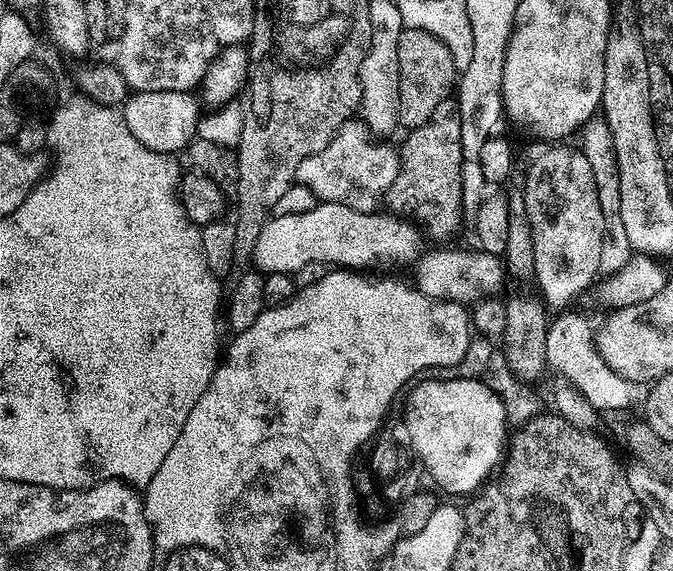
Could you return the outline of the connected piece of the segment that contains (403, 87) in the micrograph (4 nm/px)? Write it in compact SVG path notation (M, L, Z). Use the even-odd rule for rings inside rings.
M405 28L398 38L398 52L404 52L404 72L398 70L399 123L411 130L422 126L422 122L426 122L430 114L434 114L436 107L453 95L458 69L450 50L446 50L441 40L434 42L434 38L428 38L426 30Z

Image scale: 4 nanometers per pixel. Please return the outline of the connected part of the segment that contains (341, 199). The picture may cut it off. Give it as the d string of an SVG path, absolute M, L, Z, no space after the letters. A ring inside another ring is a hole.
M350 119L328 139L328 145L306 158L298 166L295 183L308 187L317 201L338 202L363 212L377 207L376 199L387 193L388 187L400 173L400 154L388 142L371 138L368 130ZM372 139L372 140L370 140ZM380 143L380 144L379 144Z

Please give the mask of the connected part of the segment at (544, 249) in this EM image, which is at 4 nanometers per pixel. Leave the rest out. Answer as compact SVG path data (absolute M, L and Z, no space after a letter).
M564 146L549 147L552 148L549 152L542 153L529 166L522 197L524 212L534 234L534 280L540 283L539 295L543 303L553 304L556 310L567 309L568 299L579 288L588 283L591 285L597 279L604 229L590 162L586 162L579 147L560 147Z

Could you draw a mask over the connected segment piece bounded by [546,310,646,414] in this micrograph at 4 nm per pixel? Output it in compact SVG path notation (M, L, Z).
M564 310L560 316L551 321L546 334L546 358L549 369L561 372L569 383L575 385L577 390L596 407L597 412L607 414L607 412L624 412L627 408L643 405L646 395L645 385L622 378L598 354L596 349L596 339L594 337L593 325L588 325L588 320L584 316L579 316L573 310Z

